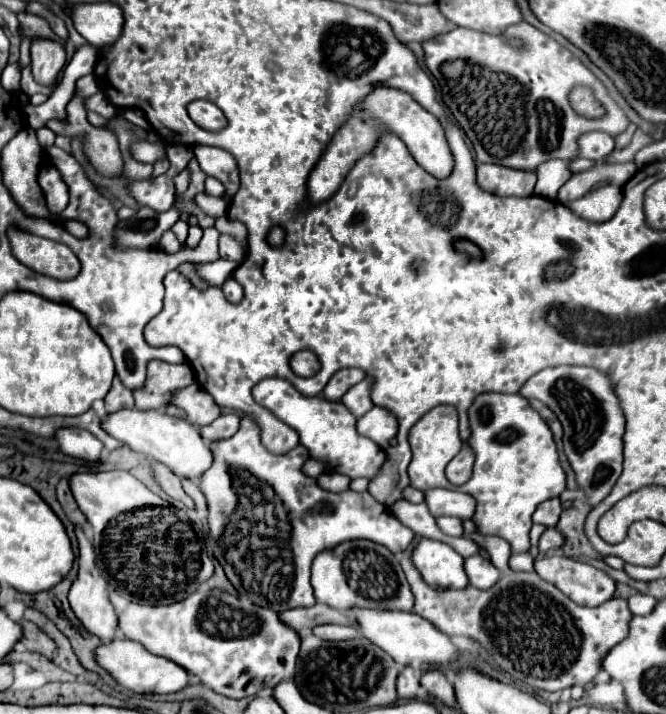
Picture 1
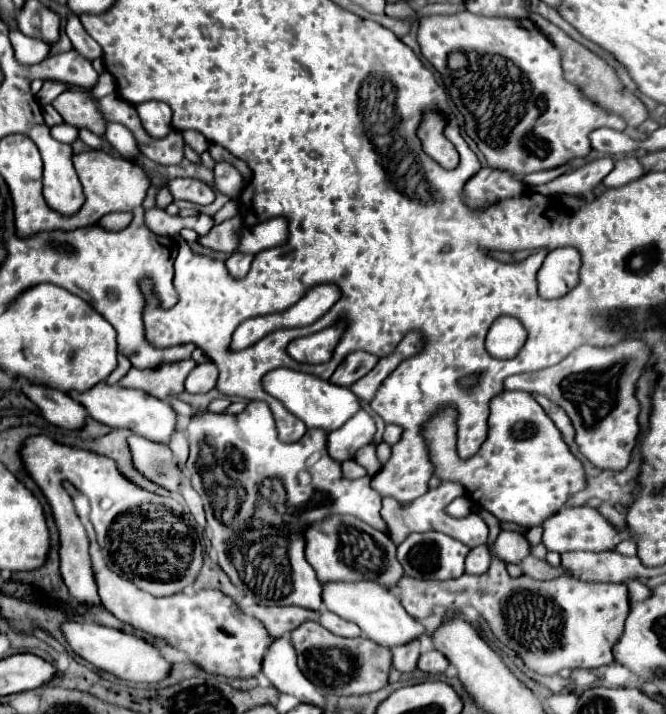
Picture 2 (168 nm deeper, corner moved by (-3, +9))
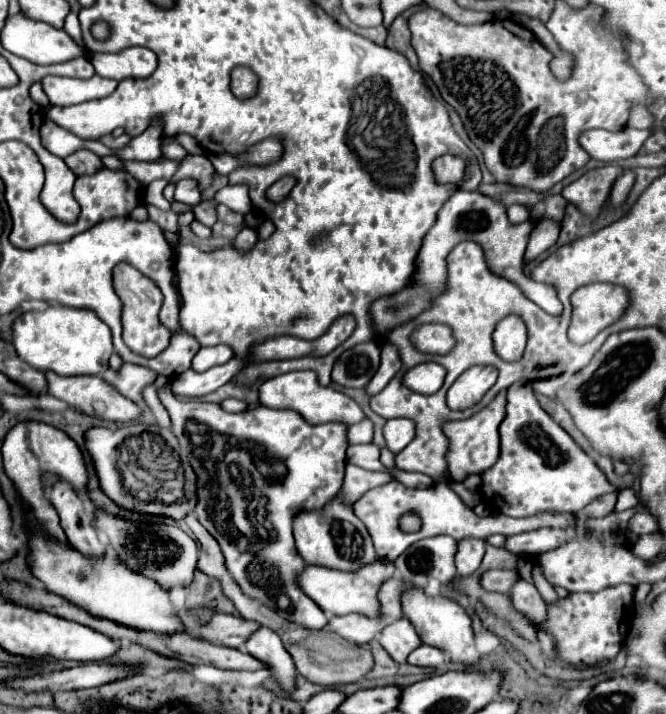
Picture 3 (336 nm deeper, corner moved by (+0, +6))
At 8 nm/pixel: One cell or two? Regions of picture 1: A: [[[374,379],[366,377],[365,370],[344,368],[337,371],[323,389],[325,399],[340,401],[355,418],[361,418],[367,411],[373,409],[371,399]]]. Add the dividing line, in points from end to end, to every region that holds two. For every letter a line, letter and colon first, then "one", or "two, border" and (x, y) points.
A: two, border (366, 378), (357, 382), (340, 400)

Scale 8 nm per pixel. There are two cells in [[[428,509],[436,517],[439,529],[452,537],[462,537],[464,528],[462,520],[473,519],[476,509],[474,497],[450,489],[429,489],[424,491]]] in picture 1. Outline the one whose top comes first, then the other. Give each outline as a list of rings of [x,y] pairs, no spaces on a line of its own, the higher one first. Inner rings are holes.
[[[429,489],[424,491],[425,502],[433,517],[453,516],[458,519],[473,519],[476,509],[474,497],[450,489]]]
[[[436,517],[436,523],[439,526],[439,529],[441,529],[441,531],[447,535],[452,537],[462,537],[464,535],[462,520],[458,519],[458,517]]]

